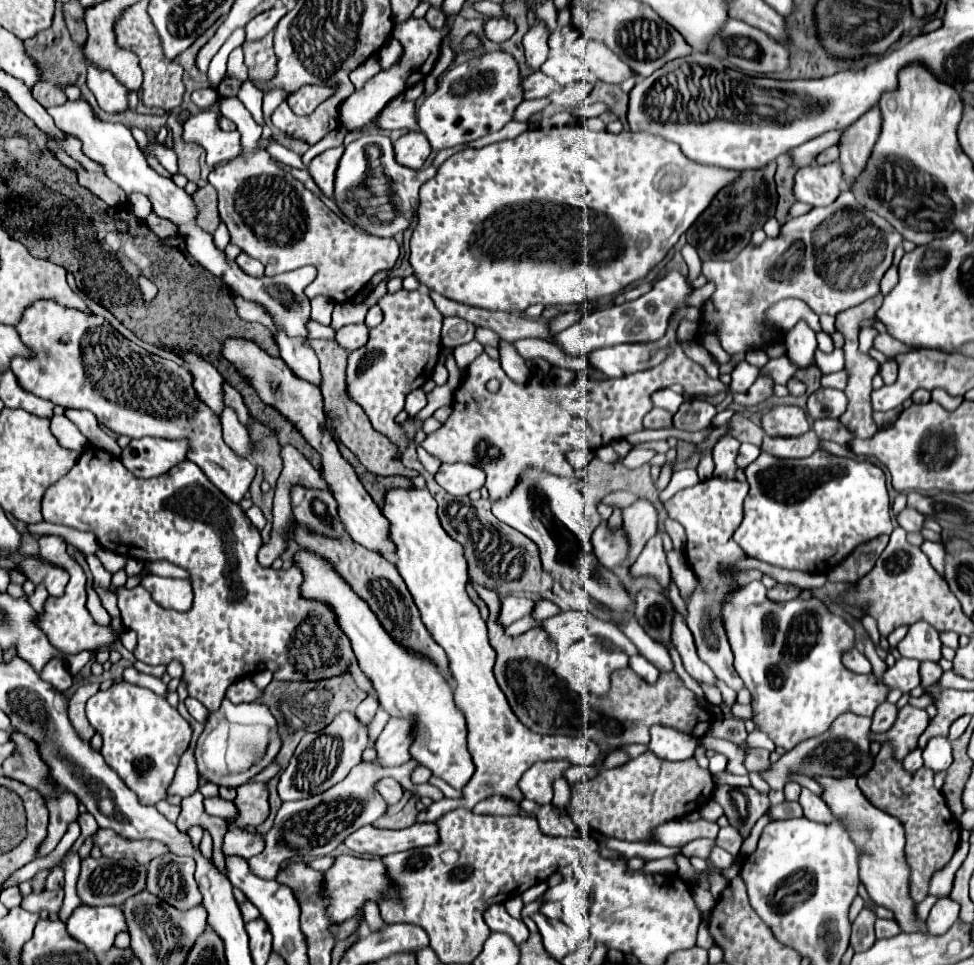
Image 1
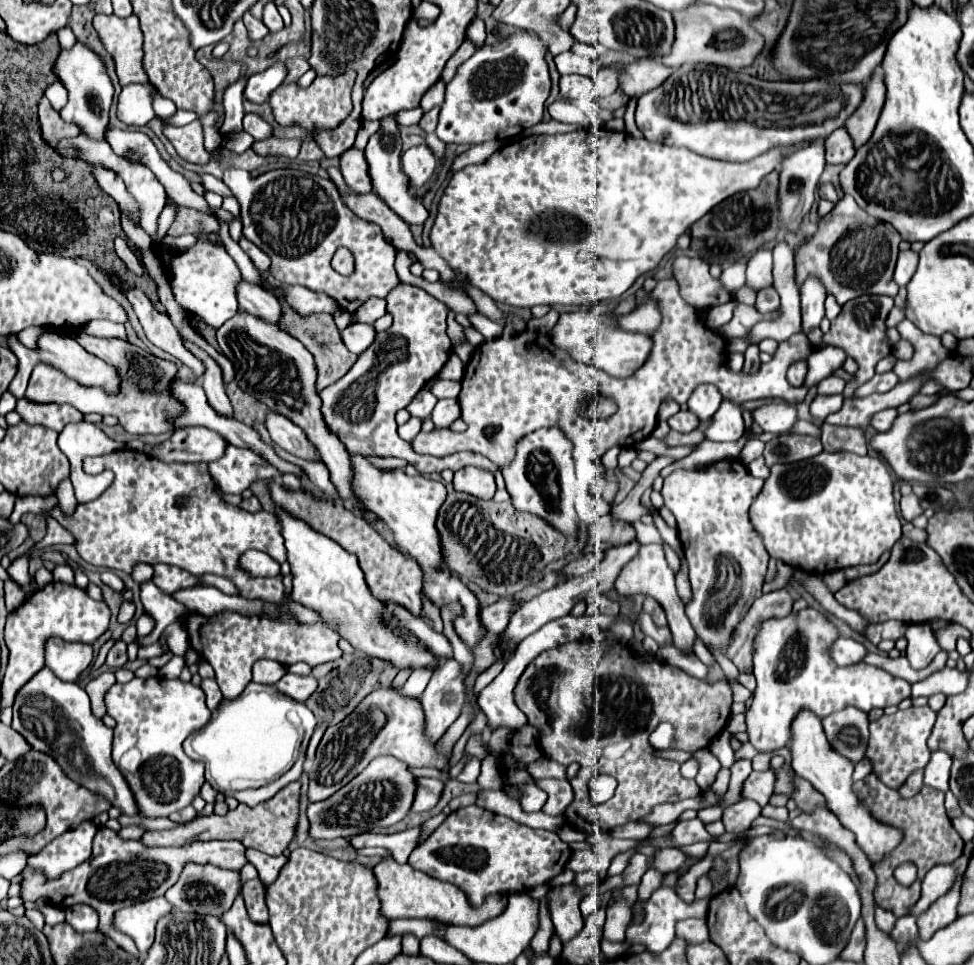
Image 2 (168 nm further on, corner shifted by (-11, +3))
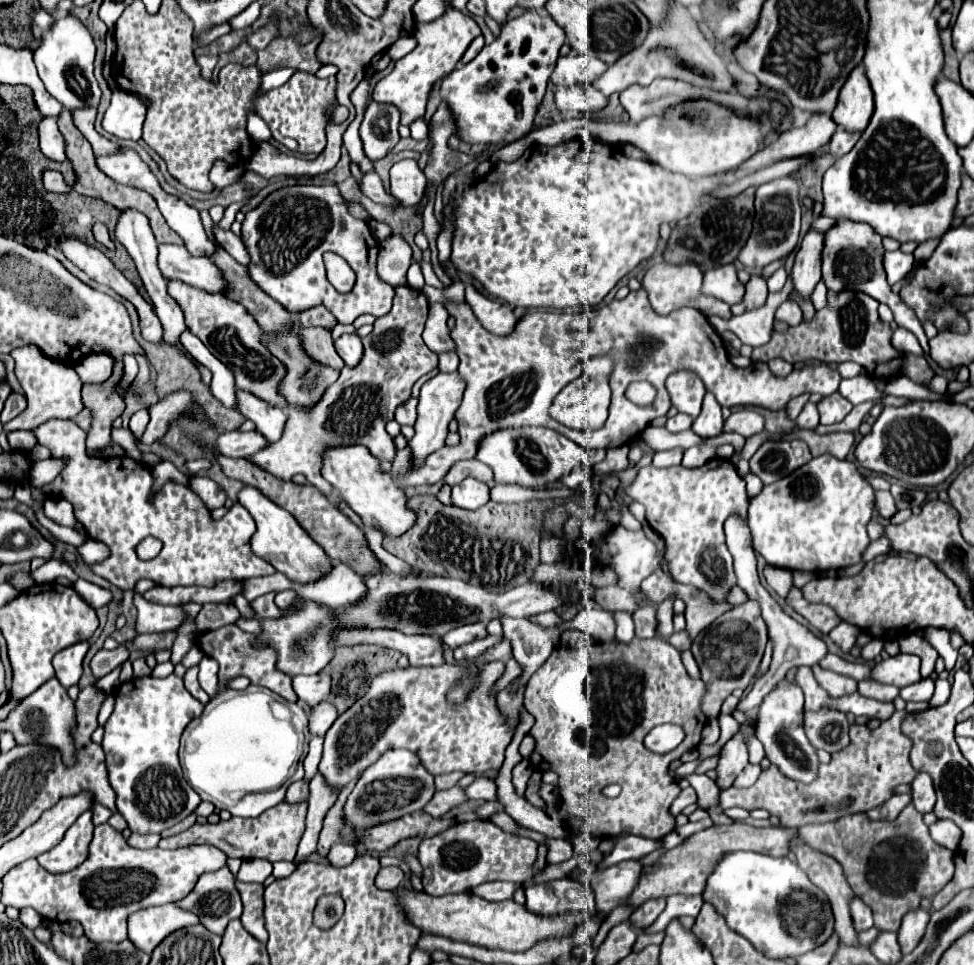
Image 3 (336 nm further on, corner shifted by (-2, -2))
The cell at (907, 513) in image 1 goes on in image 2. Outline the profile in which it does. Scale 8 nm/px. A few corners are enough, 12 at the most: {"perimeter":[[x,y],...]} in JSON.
{"perimeter":[[917,495],[901,497],[901,515],[913,521],[923,513]]}

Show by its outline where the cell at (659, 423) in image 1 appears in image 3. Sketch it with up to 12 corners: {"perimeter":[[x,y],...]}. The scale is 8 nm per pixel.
{"perimeter":[[686,414],[668,418],[666,430],[682,432],[692,426],[692,418]]}

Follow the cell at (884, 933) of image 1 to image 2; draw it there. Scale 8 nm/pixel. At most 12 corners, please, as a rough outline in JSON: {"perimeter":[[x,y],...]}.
{"perimeter":[[875,909],[875,923],[881,931],[891,933],[895,917],[891,911]]}

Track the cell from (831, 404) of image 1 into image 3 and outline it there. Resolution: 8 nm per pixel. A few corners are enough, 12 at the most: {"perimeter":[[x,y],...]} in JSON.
{"perimeter":[[808,402],[796,418],[796,428],[818,426],[816,404]]}

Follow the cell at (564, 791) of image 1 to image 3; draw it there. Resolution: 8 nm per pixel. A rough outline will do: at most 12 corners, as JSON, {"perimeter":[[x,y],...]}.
{"perimeter":[[478,664],[380,672],[326,732],[334,788],[406,748],[434,776],[486,774],[514,734]]}

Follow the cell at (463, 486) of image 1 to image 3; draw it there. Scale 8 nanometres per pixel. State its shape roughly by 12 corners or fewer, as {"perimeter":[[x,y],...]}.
{"perimeter":[[466,478],[452,486],[458,508],[478,510],[490,500],[488,486]]}

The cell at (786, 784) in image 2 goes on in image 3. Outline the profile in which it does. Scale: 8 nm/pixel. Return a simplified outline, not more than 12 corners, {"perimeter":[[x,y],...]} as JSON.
{"perimeter":[[906,712],[850,744],[798,784],[774,764],[722,808],[764,808],[800,828],[878,808],[910,784]]}

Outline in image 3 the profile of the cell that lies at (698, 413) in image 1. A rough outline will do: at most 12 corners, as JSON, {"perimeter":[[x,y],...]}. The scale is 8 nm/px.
{"perimeter":[[694,372],[668,376],[666,390],[678,412],[696,418],[706,388]]}

